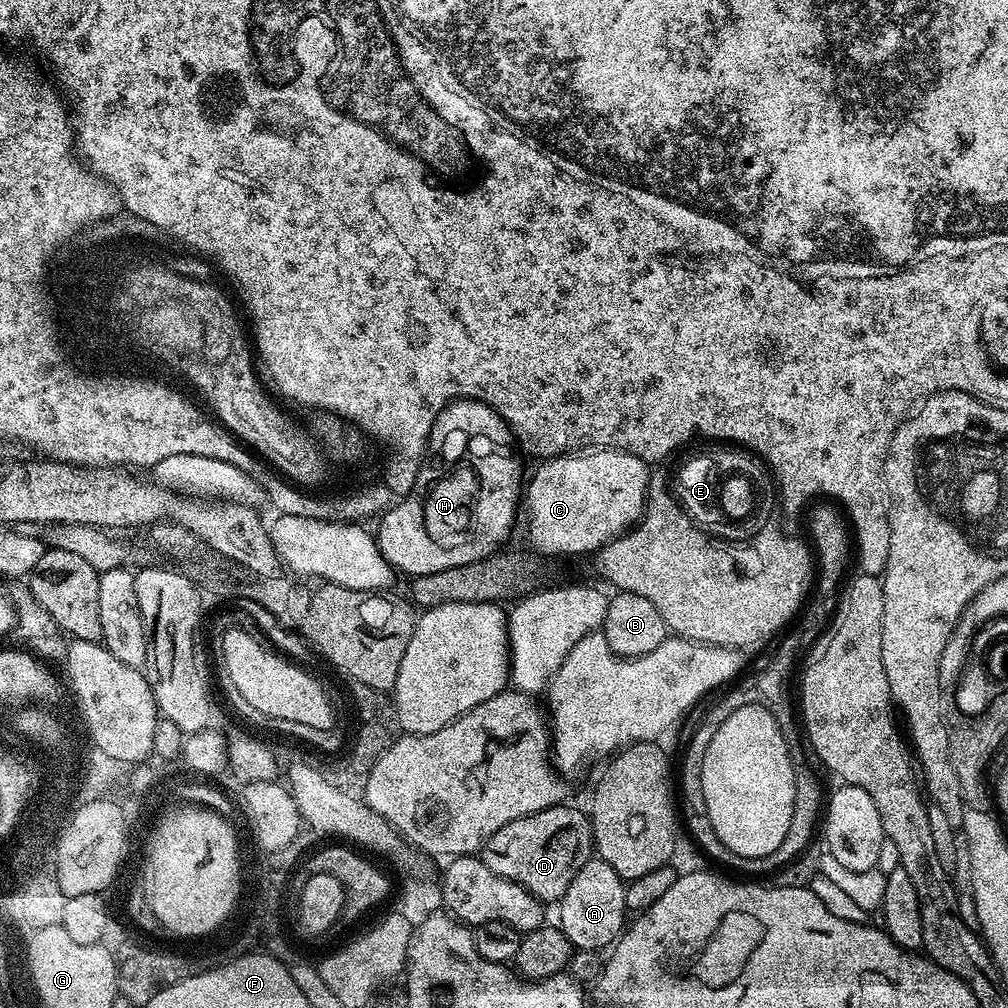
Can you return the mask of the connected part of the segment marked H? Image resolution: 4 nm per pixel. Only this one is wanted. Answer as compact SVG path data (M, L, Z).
M451 407L442 409L432 427L430 444L433 449L436 447L436 461L421 467L410 494L397 499L379 517L380 529L374 532L382 558L386 558L388 565L397 573L405 572L408 578L438 574L438 570L450 570L454 566L487 560L511 534L516 524L516 512L518 516L522 504L520 464L514 457L507 456L503 446L496 441L497 421L486 421L485 436L480 436L478 421L468 416L455 416L452 411Z

